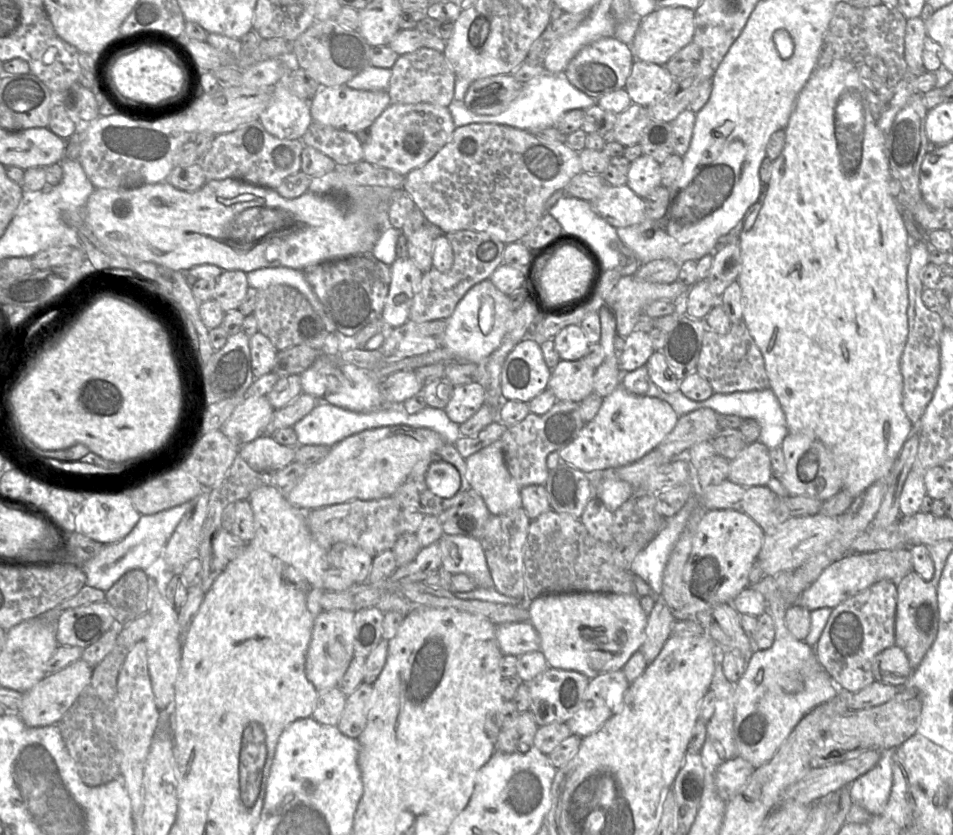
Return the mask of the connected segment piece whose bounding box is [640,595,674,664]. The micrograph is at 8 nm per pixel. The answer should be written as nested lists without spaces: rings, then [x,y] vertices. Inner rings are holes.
[[[655,595],[655,604],[648,615],[645,640],[640,649],[648,664],[655,660],[667,639],[673,634],[673,620],[672,610],[661,595]]]

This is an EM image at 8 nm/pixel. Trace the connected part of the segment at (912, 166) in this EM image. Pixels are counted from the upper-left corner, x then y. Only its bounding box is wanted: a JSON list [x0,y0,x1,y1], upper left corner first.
[884,92,932,201]

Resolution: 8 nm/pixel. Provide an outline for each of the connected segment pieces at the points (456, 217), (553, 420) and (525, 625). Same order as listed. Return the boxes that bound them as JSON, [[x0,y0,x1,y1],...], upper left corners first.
[[403,123,582,244],[501,401,585,486],[496,621,540,657]]

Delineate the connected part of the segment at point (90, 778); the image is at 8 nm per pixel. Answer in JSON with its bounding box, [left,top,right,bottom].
[57,613,151,786]

